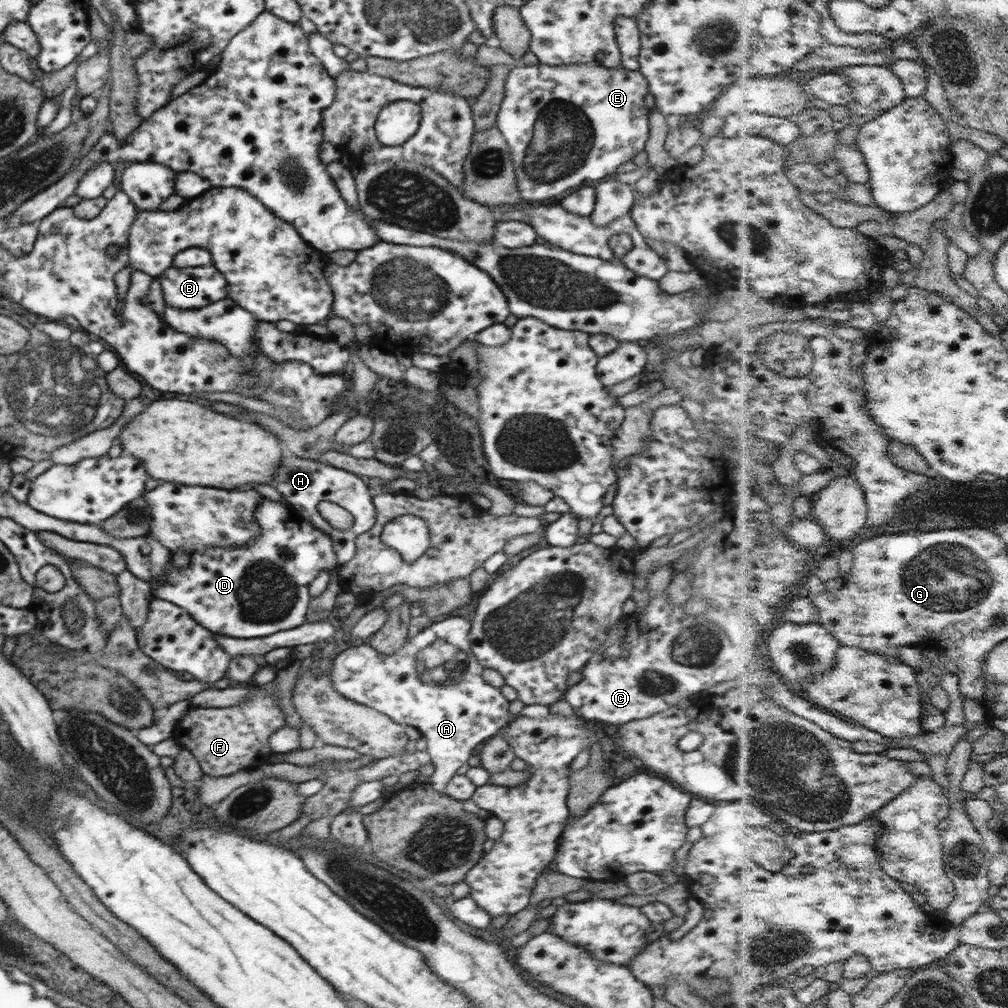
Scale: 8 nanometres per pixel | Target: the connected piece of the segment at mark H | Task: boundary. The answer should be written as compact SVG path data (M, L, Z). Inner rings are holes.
M286 456L286 458L282 458L282 464L276 472L274 488L281 492L288 505L297 510L297 514L301 514L332 539L339 566L354 558L356 537L374 526L376 514L373 503L374 492L358 475L348 472L340 466L334 468L334 466L322 461ZM322 501L339 504L342 508L351 512L354 519L353 525L348 530L334 528L327 520L322 518L317 509L317 504Z

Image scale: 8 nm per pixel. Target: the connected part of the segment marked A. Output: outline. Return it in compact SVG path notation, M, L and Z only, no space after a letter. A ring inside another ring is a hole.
M456 616L421 630L392 656L380 655L368 645L345 646L341 653L335 654L328 662L330 683L342 696L374 708L398 724L413 726L422 733L426 742L425 750L436 768L430 776L429 786L441 794L456 775L456 770L467 764L474 748L502 731L513 719L509 712L509 702L500 688L486 684L482 679L485 668L470 654L470 631L471 621Z

